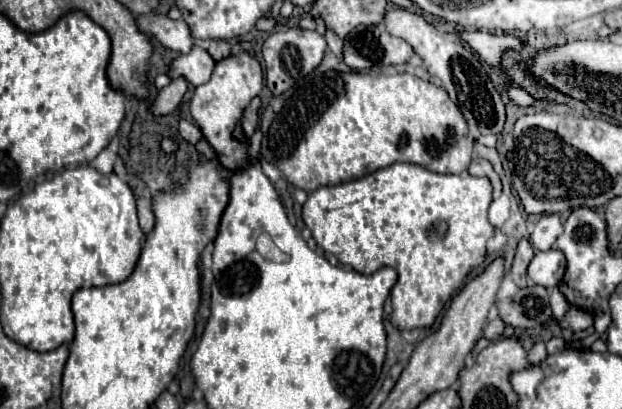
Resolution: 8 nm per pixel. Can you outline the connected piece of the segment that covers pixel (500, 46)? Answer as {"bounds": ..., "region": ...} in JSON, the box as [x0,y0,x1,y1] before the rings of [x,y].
{"bounds":[461,31,521,67],"region":[[[463,31],[461,37],[467,41],[467,45],[491,67],[497,67],[501,61],[501,55],[507,49],[519,49],[521,41],[511,35],[491,35],[485,31]]]}

